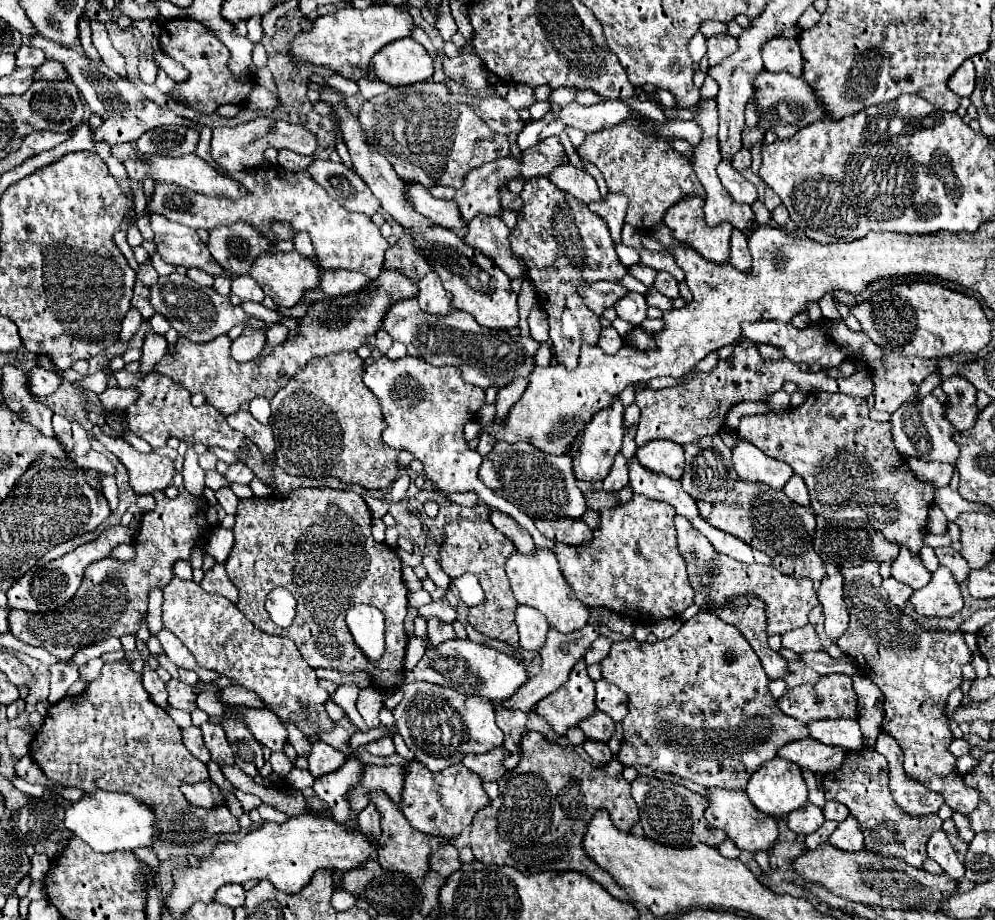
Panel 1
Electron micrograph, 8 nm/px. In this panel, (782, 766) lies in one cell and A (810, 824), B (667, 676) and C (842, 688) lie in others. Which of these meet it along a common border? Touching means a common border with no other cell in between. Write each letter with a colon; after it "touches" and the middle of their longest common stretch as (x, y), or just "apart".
A: touches (796, 808)
B: touches (756, 770)
C: apart

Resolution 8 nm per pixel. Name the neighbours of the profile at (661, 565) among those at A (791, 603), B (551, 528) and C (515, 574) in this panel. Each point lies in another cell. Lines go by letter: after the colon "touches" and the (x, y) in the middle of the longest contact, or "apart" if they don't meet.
A: touches (684, 559)
B: touches (576, 544)
C: touches (568, 582)

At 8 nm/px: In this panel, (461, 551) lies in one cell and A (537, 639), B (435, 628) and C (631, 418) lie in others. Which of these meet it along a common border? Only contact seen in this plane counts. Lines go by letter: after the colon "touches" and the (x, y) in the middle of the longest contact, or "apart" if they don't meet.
A: touches (516, 624)
B: apart
C: apart

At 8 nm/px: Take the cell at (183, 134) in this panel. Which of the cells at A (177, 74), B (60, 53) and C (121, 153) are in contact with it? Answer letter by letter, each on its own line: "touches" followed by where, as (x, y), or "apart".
A: apart
B: touches (165, 126)
C: touches (135, 149)

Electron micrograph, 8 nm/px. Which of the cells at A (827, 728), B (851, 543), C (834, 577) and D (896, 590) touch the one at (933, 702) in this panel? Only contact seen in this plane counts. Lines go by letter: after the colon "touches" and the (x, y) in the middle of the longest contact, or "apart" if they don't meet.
A: apart
B: touches (861, 564)
C: touches (845, 604)
D: touches (888, 596)

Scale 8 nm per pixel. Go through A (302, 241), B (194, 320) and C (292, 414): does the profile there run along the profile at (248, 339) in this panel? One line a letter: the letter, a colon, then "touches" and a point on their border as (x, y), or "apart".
A: apart
B: touches (254, 327)
C: apart

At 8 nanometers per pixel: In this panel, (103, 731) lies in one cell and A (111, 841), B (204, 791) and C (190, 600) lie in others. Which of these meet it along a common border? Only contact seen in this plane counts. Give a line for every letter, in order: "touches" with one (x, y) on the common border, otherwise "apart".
A: touches (132, 796)
B: touches (197, 804)
C: apart

